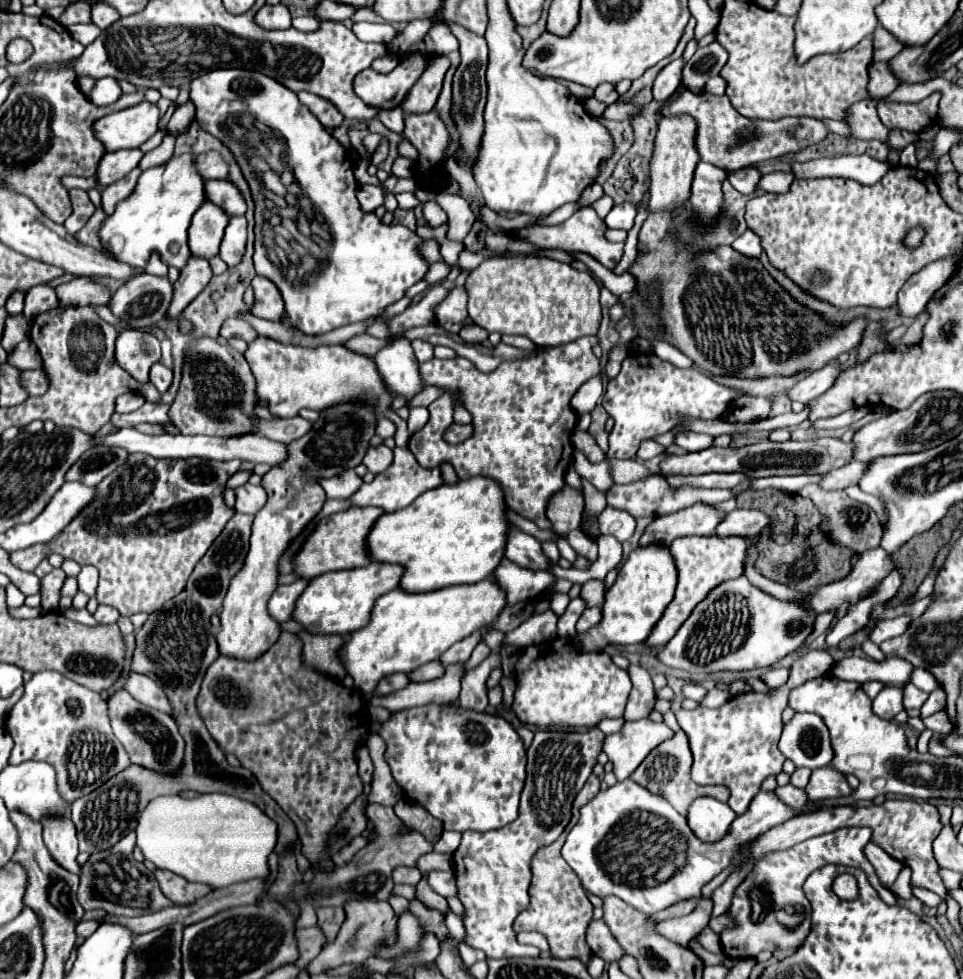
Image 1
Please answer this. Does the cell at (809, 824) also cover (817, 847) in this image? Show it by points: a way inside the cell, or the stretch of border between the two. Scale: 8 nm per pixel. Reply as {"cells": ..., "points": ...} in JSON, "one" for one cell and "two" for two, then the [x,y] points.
{"cells":"two","points":[[763,858],[764,855],[789,850],[789,848],[793,848],[793,846],[809,838],[834,832],[839,830],[839,828],[868,827]]}

